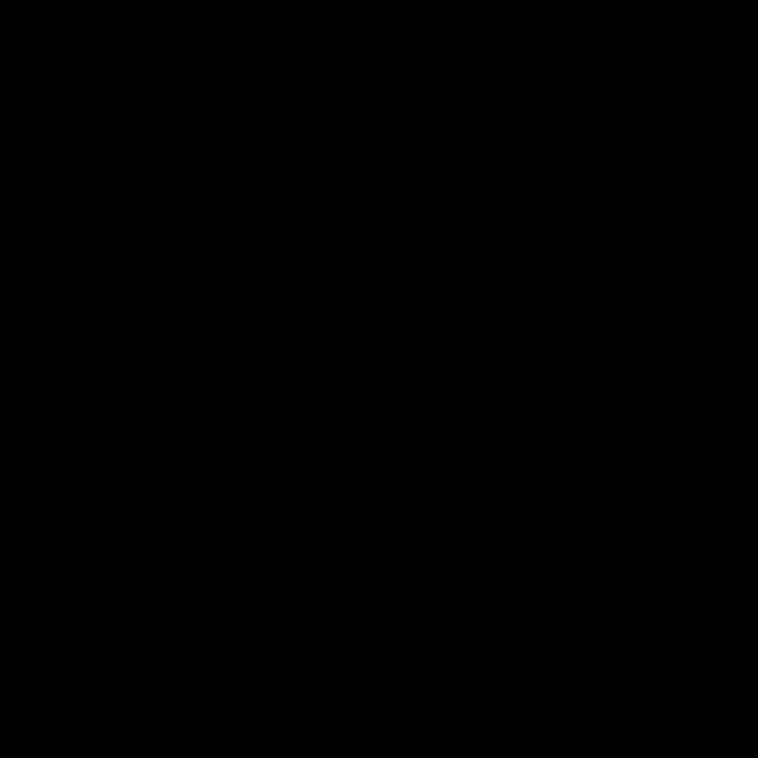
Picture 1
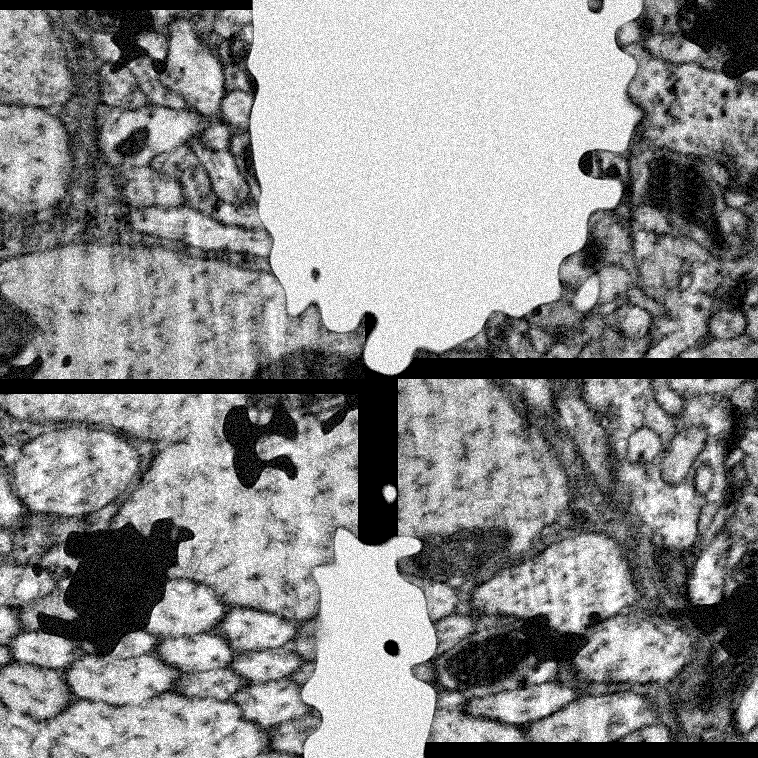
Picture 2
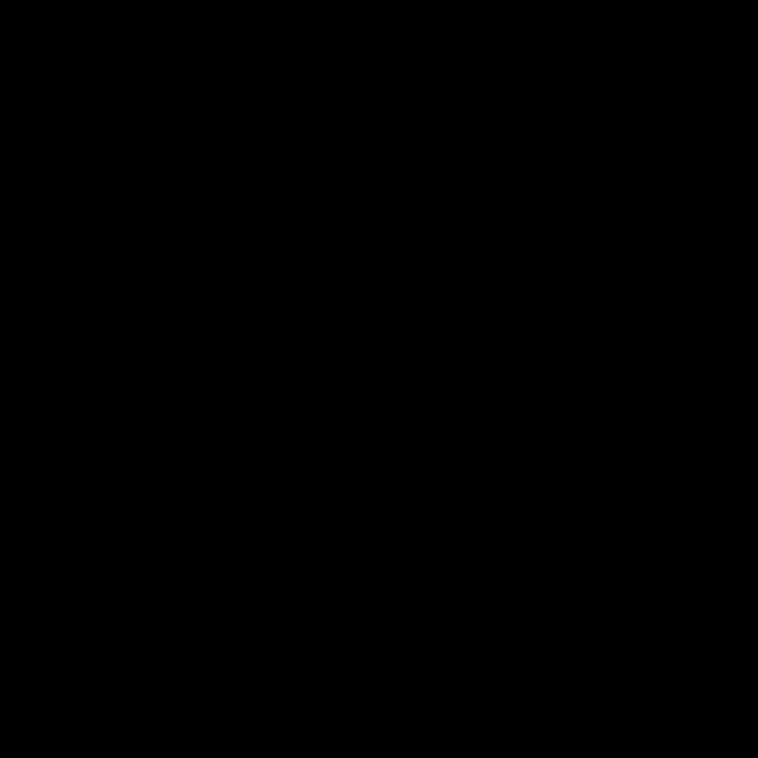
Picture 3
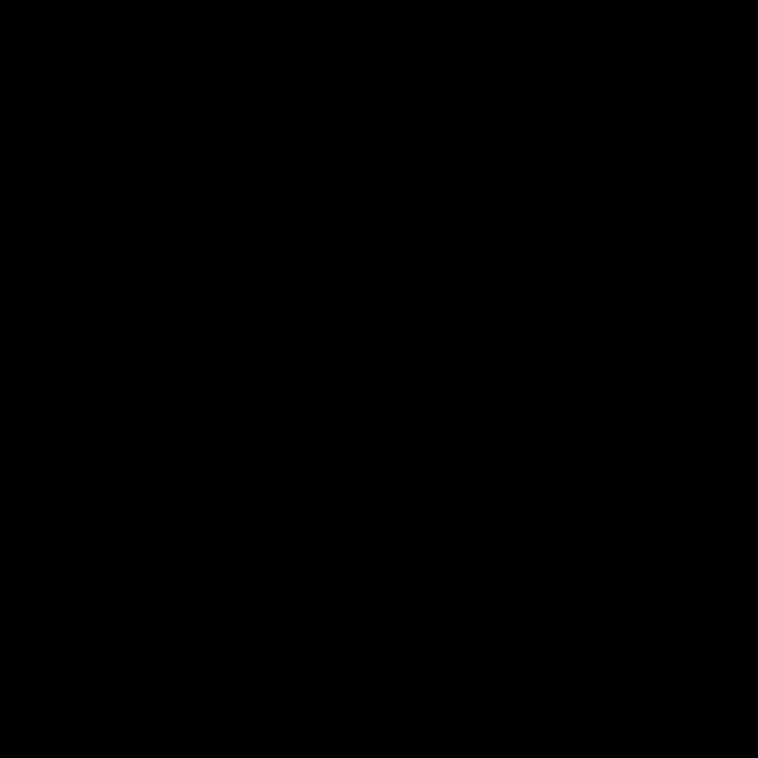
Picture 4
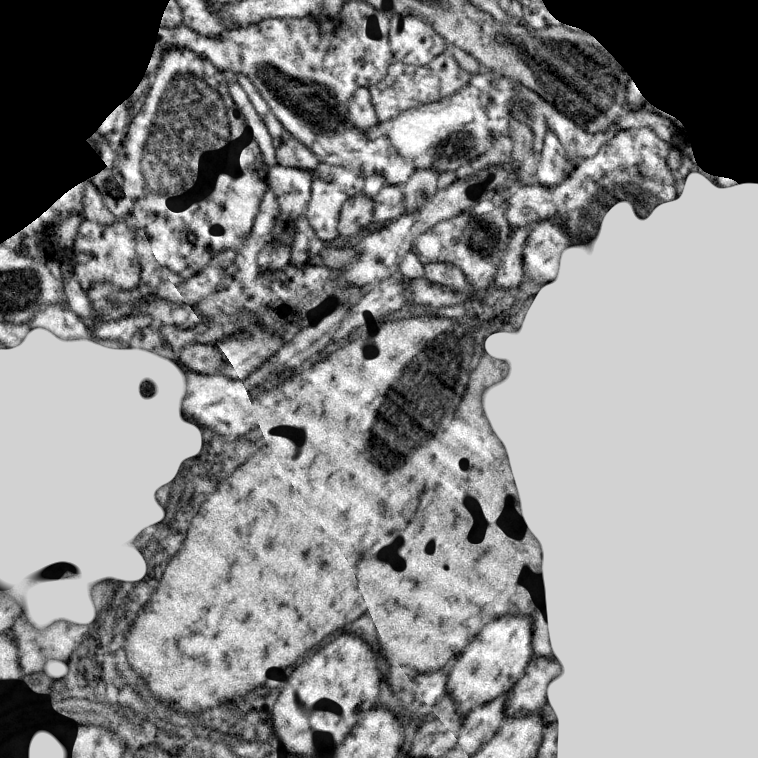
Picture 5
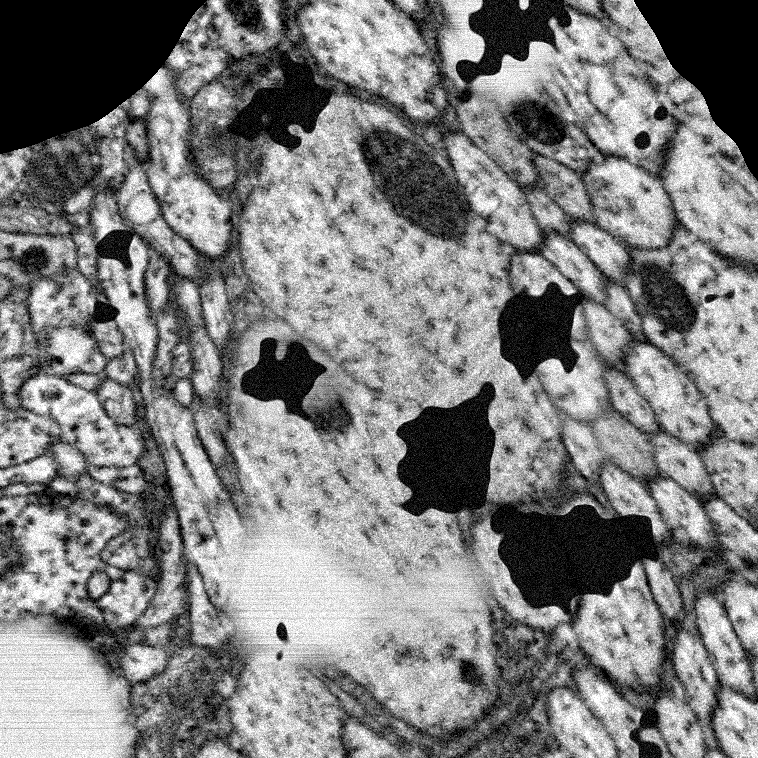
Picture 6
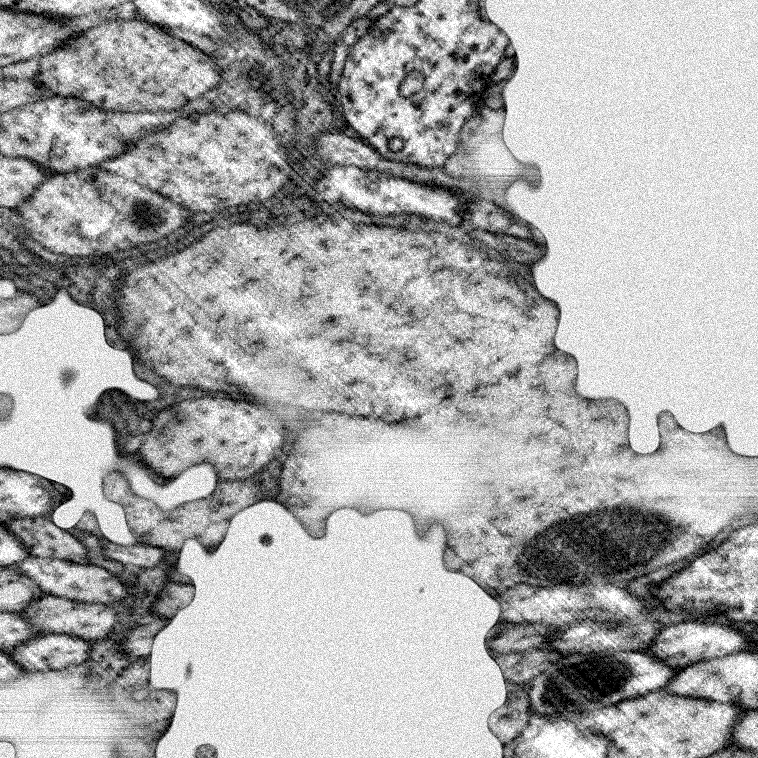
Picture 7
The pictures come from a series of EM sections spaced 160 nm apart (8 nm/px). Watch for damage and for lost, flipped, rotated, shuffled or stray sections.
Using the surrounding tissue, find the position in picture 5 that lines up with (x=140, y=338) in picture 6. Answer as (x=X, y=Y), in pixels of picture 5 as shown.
(x=438, y=203)

